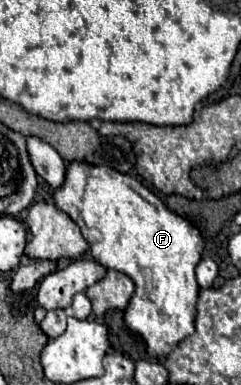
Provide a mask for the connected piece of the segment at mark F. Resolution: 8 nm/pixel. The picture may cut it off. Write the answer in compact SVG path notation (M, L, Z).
M70 163L64 187L54 191L52 197L56 207L66 211L80 227L94 261L134 281L136 289L124 311L124 323L144 339L148 353L164 363L168 353L184 337L194 333L200 293L194 269L204 251L198 229L184 217L172 213L136 177L108 167Z

